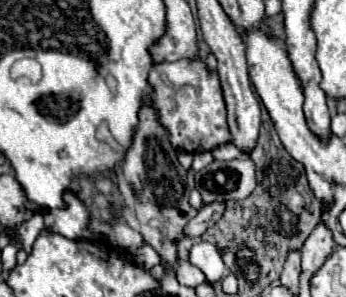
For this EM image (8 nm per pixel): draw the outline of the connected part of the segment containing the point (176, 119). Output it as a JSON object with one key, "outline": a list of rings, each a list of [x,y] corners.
{"outline":[[[200,57],[178,59],[172,63],[154,63],[148,75],[148,83],[154,87],[152,105],[160,113],[160,123],[170,131],[170,141],[176,151],[198,153],[208,149],[208,139],[212,151],[218,145],[230,141],[218,71],[210,71]]]}

